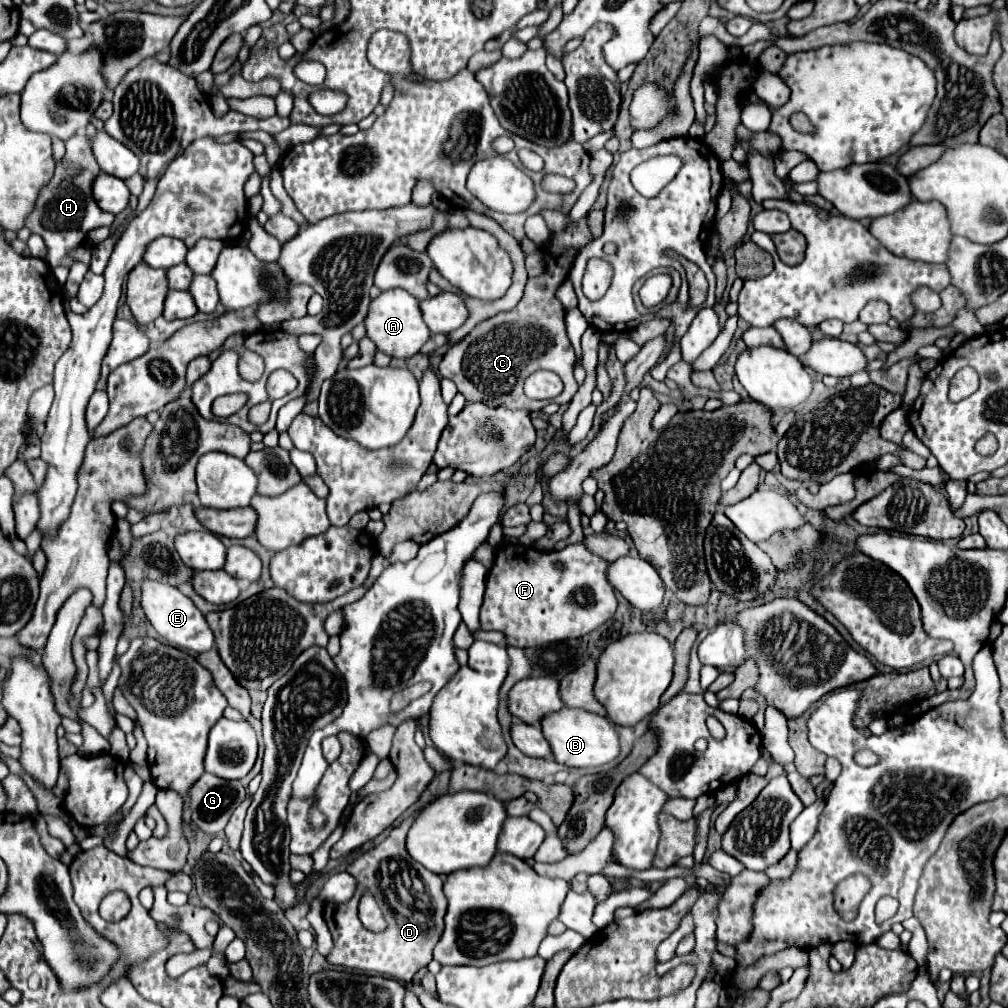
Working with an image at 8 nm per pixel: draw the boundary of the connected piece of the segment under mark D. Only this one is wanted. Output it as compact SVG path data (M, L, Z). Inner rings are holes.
M423 808L415 810L397 828L393 828L391 834L379 846L361 854L353 864L347 866L347 872L357 880L355 896L345 904L337 904L337 902L327 904L323 910L323 918L335 942L335 948L327 958L331 964L359 970L365 975L385 976L409 982L421 968L425 968L431 962L433 948L443 932L447 896L443 892L441 876L417 864L409 856L405 846L407 832L421 810ZM365 890L373 892L387 918L389 926L385 932L379 934L369 932L367 928L363 928L363 924L357 918L357 906Z

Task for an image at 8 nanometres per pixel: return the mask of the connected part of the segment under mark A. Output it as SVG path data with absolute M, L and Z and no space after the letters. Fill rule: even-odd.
M401 288L385 290L379 294L379 298L371 300L365 326L367 326L367 336L375 342L375 346L385 354L397 356L397 358L415 356L421 350L421 346L431 338L429 326L421 316L419 300Z

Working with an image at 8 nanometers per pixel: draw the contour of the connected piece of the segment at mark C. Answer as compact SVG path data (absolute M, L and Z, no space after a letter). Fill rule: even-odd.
M551 210L541 212L541 216L553 232L551 242L545 246L547 272L529 278L525 294L513 310L481 322L469 332L469 336L453 344L439 364L439 374L457 384L457 390L465 396L467 404L483 402L489 404L489 408L529 408L529 412L537 412L547 406L547 402L529 400L523 394L525 378L537 370L551 370L563 380L563 392L557 396L557 404L569 404L577 392L571 372L571 342L563 320L565 310L555 298L555 290L567 278L579 248L591 240L591 232L587 228L587 218L571 222L567 214Z

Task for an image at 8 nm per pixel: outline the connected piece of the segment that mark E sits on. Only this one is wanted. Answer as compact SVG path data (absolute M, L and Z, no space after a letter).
M145 580L143 594L141 594L141 606L145 610L147 620L155 626L157 634L167 640L169 646L181 648L181 650L189 650L189 652L195 652L195 654L209 652L213 648L215 638L213 638L213 632L209 630L209 626L205 622L205 616L175 586L169 586L169 584L163 584L163 582Z

